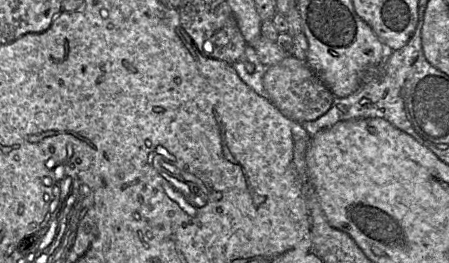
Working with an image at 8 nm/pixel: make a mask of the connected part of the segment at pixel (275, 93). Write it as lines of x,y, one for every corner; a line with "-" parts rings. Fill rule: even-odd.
286,56
278,64
267,67
263,77
267,98
287,118
296,122
313,121
325,114
334,100
333,93
317,77
305,60

